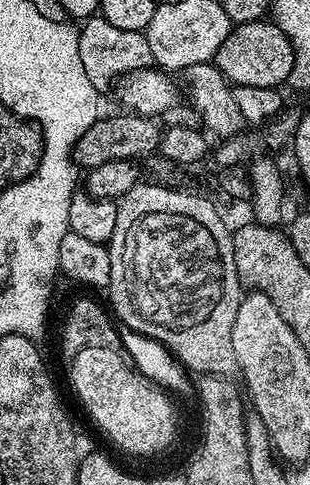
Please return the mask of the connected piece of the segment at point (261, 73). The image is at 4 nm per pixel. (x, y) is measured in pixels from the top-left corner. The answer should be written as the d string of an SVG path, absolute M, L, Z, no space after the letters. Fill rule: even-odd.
M261 18L251 23L239 23L231 29L224 45L220 45L214 55L213 62L234 87L281 88L294 68L294 47L276 24Z

